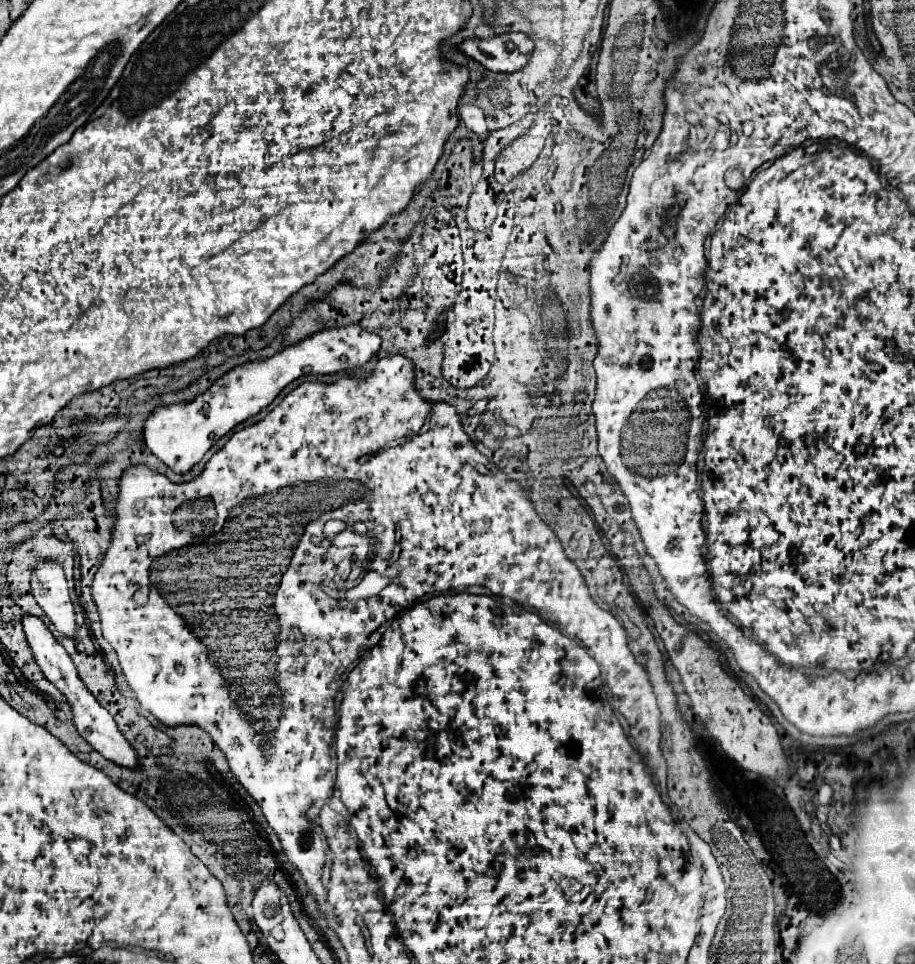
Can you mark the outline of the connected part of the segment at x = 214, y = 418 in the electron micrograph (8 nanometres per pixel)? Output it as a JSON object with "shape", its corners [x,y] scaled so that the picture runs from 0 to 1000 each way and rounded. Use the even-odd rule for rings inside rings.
{"shape":[[[387,336],[350,342],[348,346],[341,346],[339,351],[310,361],[297,371],[254,382],[249,388],[236,394],[225,409],[210,417],[197,417],[168,425],[168,429],[157,440],[160,463],[188,490],[203,492],[221,477],[223,469],[227,469],[234,459],[258,444],[262,438],[280,432],[323,392],[339,388],[339,384],[341,388],[365,388],[369,384],[398,380],[413,365],[413,361],[415,349]],[[223,419],[230,421],[227,429],[223,427]]]}

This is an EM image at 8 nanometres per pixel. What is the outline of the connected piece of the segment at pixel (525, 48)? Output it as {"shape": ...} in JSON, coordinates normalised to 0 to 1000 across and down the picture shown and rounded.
{"shape":[[[557,33],[555,37],[549,35],[538,41],[507,41],[503,52],[522,62],[531,73],[566,75],[579,64],[584,44],[570,33]]]}

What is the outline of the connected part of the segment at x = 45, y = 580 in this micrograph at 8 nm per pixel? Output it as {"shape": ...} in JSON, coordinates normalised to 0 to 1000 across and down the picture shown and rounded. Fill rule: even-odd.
{"shape":[[[48,583],[39,587],[35,593],[35,616],[61,654],[79,662],[83,658],[83,635],[66,585]]]}

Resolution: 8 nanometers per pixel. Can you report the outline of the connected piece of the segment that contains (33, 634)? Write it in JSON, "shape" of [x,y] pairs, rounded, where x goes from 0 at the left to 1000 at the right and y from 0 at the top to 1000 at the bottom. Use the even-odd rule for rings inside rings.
{"shape":[[[26,639],[24,641],[24,649],[26,649],[26,656],[28,656],[28,664],[37,676],[37,683],[39,683],[39,689],[44,691],[46,699],[50,701],[52,707],[57,707],[74,726],[77,730],[77,737],[79,737],[79,743],[81,743],[81,751],[87,759],[87,763],[103,776],[107,778],[114,786],[131,793],[131,795],[140,795],[140,797],[146,797],[151,793],[151,786],[149,786],[149,780],[146,776],[138,770],[138,766],[133,763],[133,759],[129,757],[125,745],[118,741],[116,734],[111,734],[107,730],[107,726],[101,722],[101,718],[92,712],[92,707],[87,705],[85,697],[83,697],[83,691],[81,687],[77,685],[74,676],[68,672],[68,668],[57,660],[57,656],[50,651],[50,647],[42,641],[42,639]]]}

